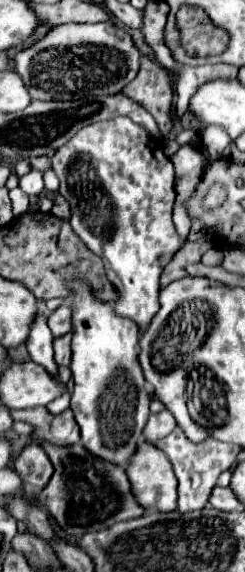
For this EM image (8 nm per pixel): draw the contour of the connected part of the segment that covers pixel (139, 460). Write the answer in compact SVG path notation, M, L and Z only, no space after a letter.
M142 441L132 455L130 467L126 469L126 475L132 483L132 495L136 503L140 503L146 511L176 511L176 475L172 471L172 463L168 457L156 449L152 443Z

